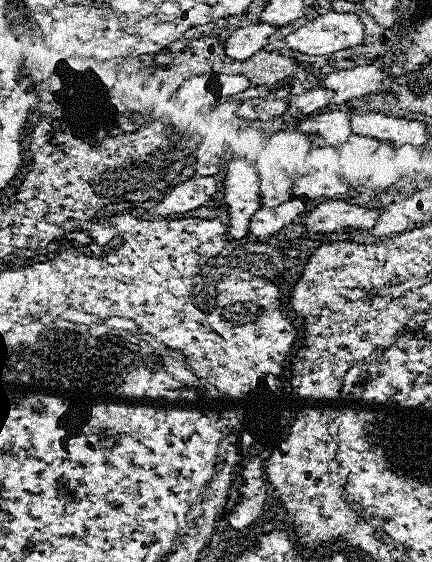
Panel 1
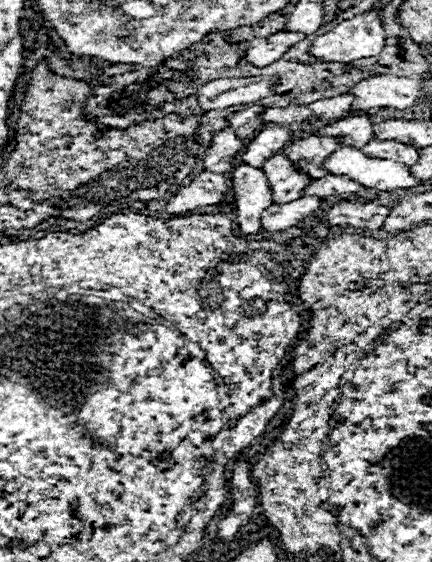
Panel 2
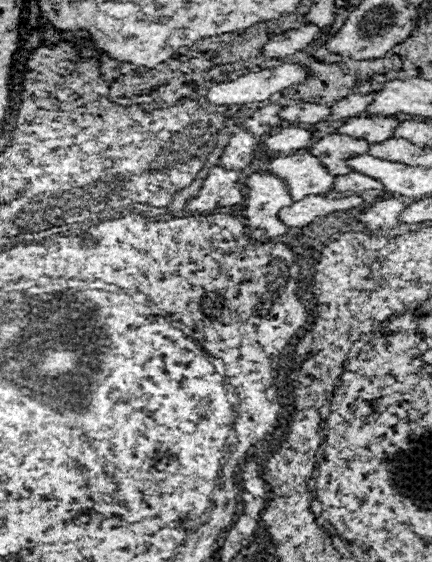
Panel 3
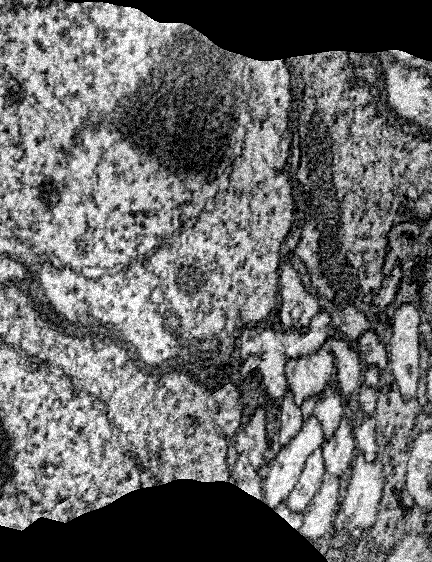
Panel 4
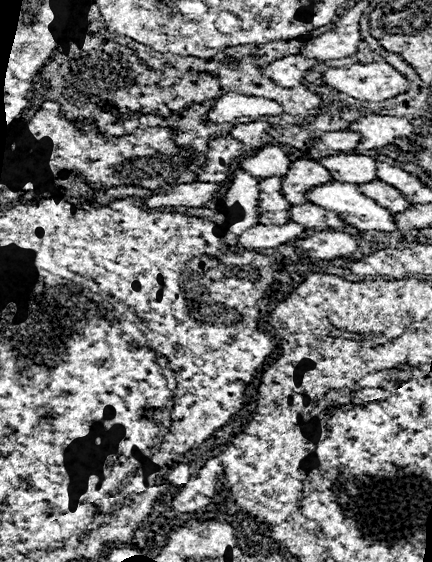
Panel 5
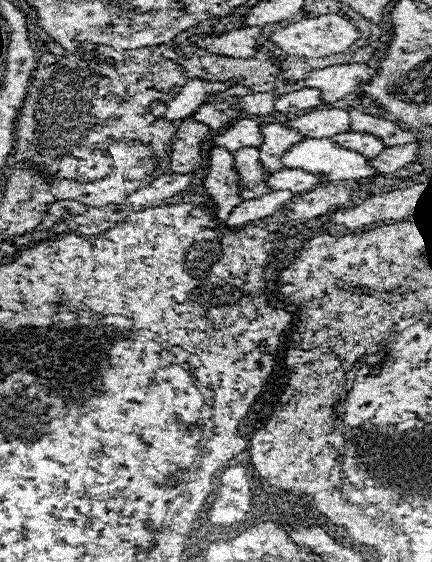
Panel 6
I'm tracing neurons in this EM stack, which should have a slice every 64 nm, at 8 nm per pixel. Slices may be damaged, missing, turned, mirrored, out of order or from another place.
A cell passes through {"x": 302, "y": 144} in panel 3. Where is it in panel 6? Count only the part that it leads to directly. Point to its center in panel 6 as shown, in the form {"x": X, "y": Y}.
{"x": 245, "y": 134}

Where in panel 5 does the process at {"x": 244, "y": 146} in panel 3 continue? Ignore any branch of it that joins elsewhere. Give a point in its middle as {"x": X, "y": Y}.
{"x": 223, "y": 152}

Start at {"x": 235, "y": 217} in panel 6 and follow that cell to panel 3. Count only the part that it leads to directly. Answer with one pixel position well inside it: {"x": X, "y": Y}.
{"x": 310, "y": 208}

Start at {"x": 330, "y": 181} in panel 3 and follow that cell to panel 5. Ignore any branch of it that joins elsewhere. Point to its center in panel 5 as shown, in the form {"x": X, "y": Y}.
{"x": 276, "y": 210}

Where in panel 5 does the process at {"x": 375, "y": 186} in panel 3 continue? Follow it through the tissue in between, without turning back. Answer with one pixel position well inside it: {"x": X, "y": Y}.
{"x": 311, "y": 217}

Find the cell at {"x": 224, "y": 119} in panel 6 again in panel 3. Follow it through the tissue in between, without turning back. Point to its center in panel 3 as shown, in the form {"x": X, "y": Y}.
{"x": 267, "y": 120}

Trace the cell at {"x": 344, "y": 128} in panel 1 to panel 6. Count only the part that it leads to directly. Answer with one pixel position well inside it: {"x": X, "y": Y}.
{"x": 323, "y": 123}

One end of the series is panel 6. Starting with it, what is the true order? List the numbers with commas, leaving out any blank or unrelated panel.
6, 5, 1, 2, 4, 3

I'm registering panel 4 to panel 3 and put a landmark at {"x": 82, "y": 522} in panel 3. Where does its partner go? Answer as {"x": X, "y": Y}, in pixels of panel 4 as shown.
{"x": 4, "y": 101}

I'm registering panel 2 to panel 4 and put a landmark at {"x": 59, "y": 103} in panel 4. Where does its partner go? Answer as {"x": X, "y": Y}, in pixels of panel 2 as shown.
{"x": 71, "y": 468}

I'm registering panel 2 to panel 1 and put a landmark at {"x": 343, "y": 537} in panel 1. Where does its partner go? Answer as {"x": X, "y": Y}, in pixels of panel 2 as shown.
{"x": 328, "y": 539}

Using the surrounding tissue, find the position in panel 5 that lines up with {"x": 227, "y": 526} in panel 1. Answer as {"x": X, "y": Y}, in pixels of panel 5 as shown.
{"x": 172, "y": 514}

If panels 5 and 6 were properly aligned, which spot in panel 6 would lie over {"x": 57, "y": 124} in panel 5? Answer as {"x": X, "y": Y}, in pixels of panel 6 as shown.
{"x": 44, "y": 163}

